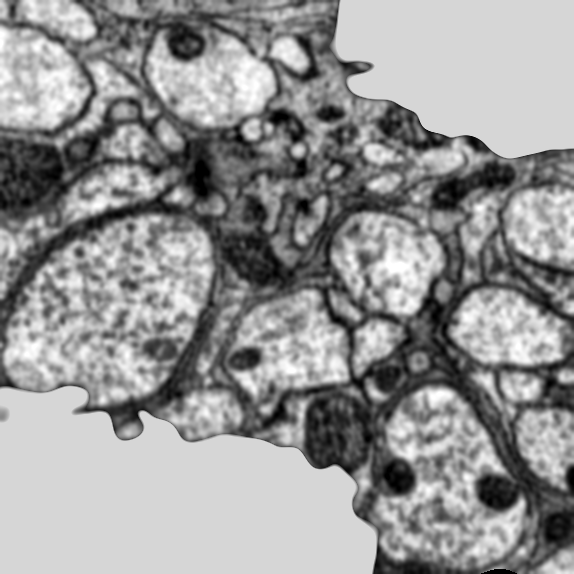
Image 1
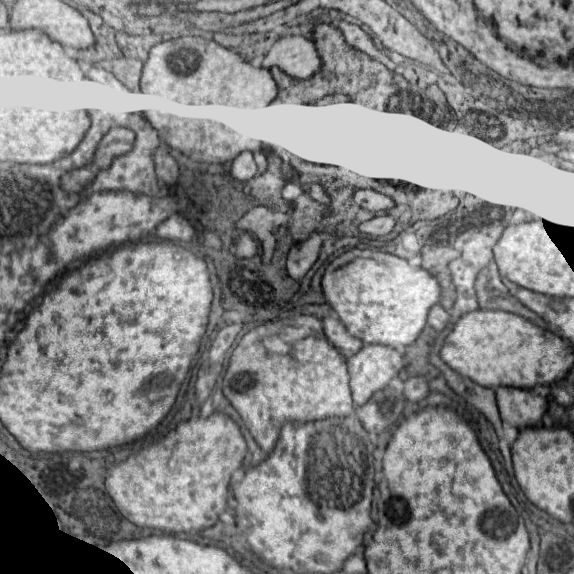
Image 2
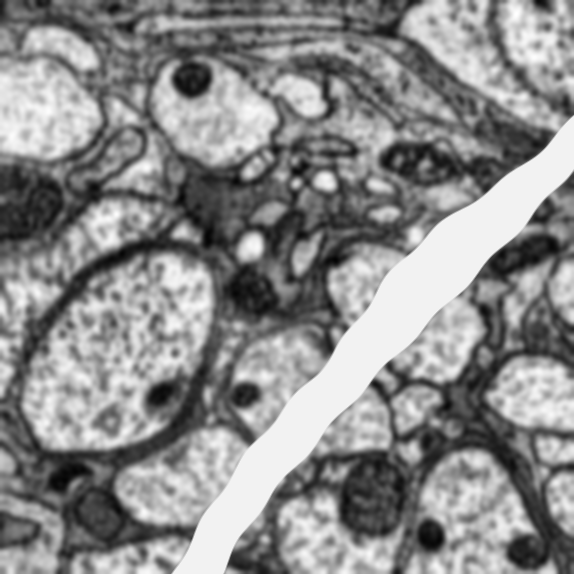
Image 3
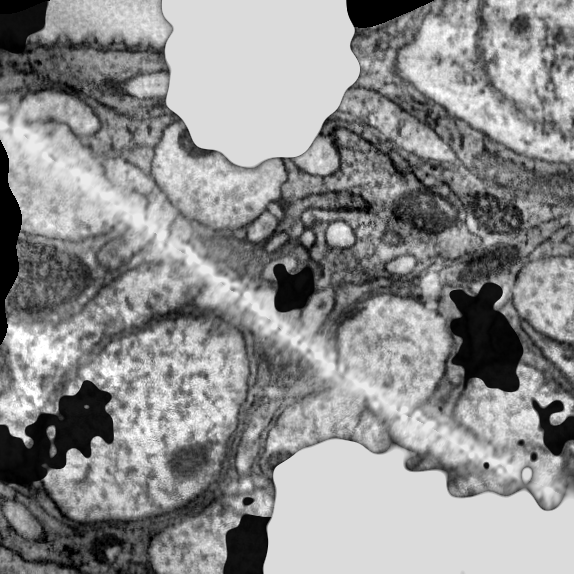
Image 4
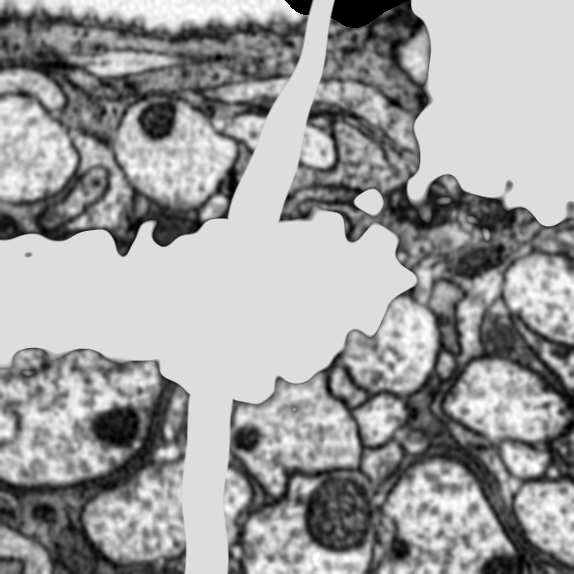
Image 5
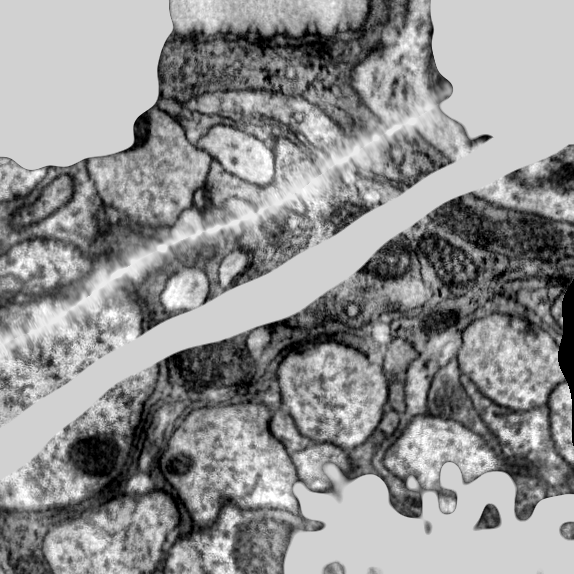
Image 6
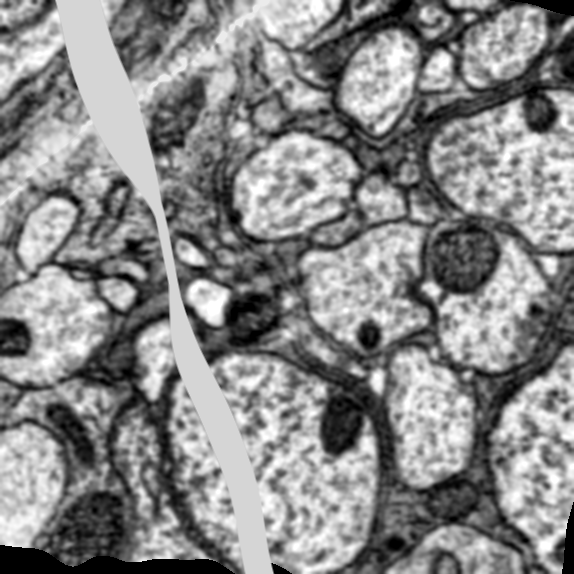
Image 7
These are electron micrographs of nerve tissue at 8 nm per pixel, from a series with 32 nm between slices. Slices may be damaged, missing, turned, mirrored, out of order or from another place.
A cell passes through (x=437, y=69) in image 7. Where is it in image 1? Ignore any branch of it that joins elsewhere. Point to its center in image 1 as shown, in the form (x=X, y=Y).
(x=520, y=387)

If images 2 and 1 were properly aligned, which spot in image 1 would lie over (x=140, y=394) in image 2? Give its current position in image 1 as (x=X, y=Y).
(x=141, y=360)

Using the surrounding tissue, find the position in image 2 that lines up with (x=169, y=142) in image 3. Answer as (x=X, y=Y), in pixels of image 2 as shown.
(x=158, y=138)

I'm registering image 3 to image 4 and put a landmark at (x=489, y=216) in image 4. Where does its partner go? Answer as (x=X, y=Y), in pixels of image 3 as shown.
(x=485, y=178)

